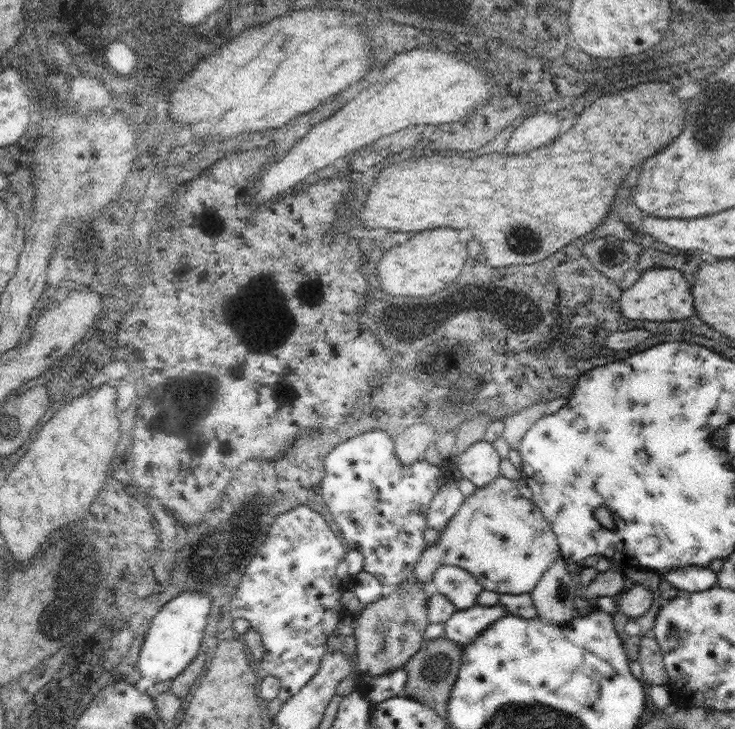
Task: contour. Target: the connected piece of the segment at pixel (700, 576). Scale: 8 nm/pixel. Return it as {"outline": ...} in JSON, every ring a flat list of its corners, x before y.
{"outline":[[684,566,661,574,661,577,672,583,681,593,702,592,716,586,718,582,717,574,709,566]]}

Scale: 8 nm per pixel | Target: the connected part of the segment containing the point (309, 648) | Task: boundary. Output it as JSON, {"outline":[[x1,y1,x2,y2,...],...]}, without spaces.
{"outline":[[310,508,302,512,288,512,286,520,290,522,280,522,280,518,276,518,276,524,270,528,270,538,266,538,258,554,254,554,242,576,242,582,238,584,236,595,230,602,230,614,234,620,246,619,250,621,251,628,259,632,265,649,264,657,259,663,270,676,277,677,280,681,277,697,282,703,298,694,318,673,320,661,327,652,328,636,334,633,338,622,345,615,340,598,347,589,345,582,337,576,338,563,345,558,347,547,335,527]]}

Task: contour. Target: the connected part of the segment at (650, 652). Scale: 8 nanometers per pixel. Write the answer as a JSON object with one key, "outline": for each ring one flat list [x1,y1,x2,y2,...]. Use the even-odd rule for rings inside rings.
{"outline":[[652,634,641,638,637,661,642,666,643,682,650,685,667,684,669,677,663,664,661,649]]}

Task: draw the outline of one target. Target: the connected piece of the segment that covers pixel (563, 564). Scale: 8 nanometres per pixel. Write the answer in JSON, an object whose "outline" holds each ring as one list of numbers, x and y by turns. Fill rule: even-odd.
{"outline":[[562,557,556,559,530,592,532,603,536,605,536,616,554,625,566,626,576,613,577,584,568,571,568,563]]}

